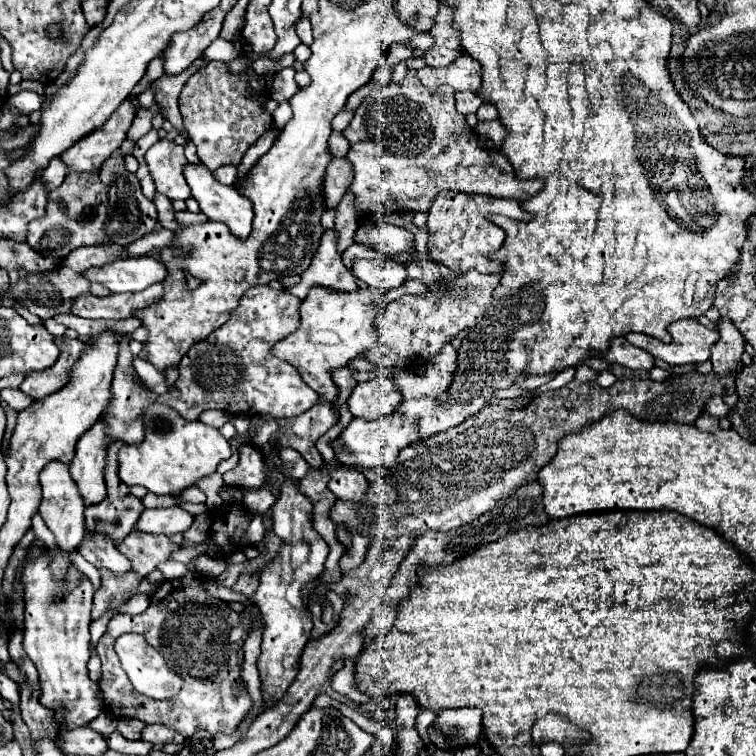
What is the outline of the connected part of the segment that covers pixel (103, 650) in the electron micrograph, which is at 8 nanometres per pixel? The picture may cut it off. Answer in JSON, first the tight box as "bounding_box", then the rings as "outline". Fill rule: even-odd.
{"bounding_box":[96,560,252,738],"outline":[[[194,560],[188,564],[188,574],[176,582],[172,590],[169,581],[165,581],[152,598],[148,610],[142,614],[116,614],[108,630],[102,634],[96,652],[102,660],[102,676],[98,686],[104,692],[104,710],[114,718],[136,718],[146,724],[164,724],[170,726],[182,738],[192,738],[198,730],[210,734],[234,734],[242,718],[252,706],[248,694],[234,696],[234,686],[240,684],[242,660],[244,660],[244,640],[248,636],[246,628],[240,624],[240,618],[224,602],[208,598],[202,588],[202,574],[194,570]],[[122,634],[142,634],[148,644],[158,648],[164,654],[166,662],[182,676],[182,692],[170,700],[150,700],[138,696],[134,686],[128,680],[122,680],[122,666],[114,650],[114,642]]]}

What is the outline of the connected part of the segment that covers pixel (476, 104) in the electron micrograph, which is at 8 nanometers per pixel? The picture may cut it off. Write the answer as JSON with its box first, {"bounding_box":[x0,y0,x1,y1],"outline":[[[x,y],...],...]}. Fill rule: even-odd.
{"bounding_box":[456,92,482,114],"outline":[[[456,92],[456,110],[462,114],[474,114],[482,106],[482,100],[472,92]]]}

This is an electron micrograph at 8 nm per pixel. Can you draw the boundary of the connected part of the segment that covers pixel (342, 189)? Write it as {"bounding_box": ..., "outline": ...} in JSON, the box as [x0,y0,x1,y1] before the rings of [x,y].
{"bounding_box":[322,158,352,210],"outline":[[[334,158],[326,168],[326,176],[322,184],[322,198],[326,210],[338,206],[340,198],[346,194],[350,186],[350,180],[352,180],[352,172],[350,172],[350,164],[346,164],[346,158]]]}

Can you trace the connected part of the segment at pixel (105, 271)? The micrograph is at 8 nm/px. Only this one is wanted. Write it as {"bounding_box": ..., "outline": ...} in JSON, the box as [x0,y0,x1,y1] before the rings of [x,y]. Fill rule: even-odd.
{"bounding_box":[84,258,168,292],"outline":[[[156,258],[146,260],[114,260],[100,268],[84,272],[90,282],[104,284],[110,292],[140,292],[150,284],[162,282],[168,276],[164,262]]]}

